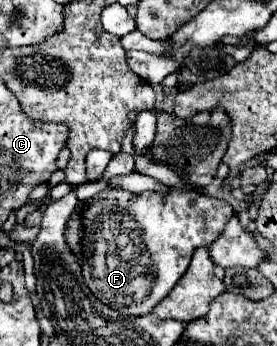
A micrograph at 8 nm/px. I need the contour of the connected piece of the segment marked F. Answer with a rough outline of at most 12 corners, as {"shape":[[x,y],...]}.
{"shape":[[204,194],[84,202],[84,266],[106,306],[144,316],[234,214]]}

